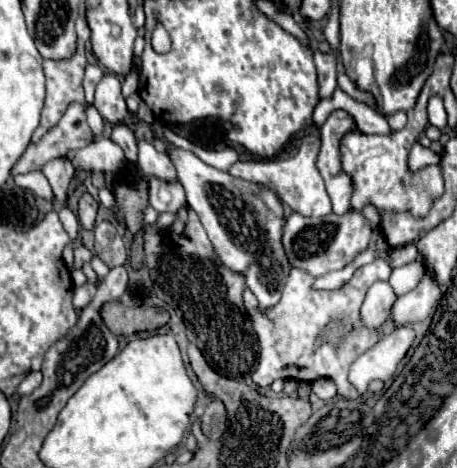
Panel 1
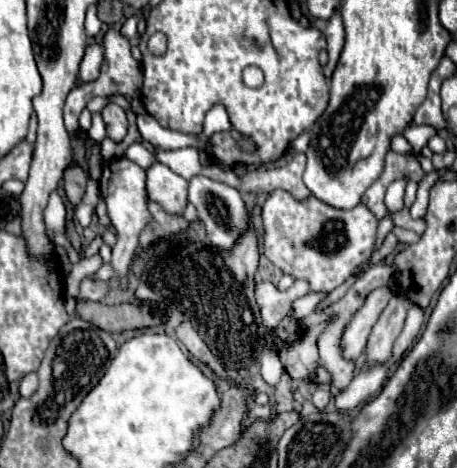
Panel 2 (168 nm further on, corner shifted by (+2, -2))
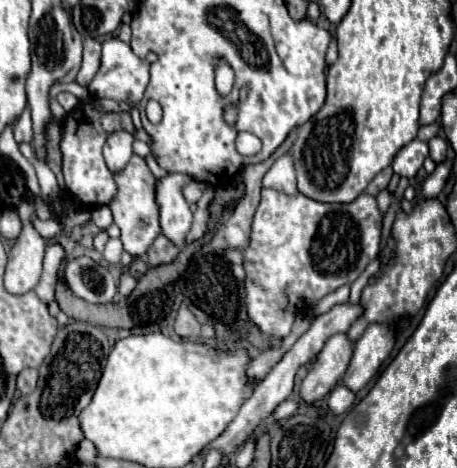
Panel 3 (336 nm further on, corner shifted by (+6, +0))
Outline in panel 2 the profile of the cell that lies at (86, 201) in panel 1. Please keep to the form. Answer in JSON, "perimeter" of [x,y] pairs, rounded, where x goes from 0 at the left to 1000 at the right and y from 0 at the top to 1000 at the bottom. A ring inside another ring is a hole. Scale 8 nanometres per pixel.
{"perimeter":[[[151,350],[138,368],[142,385],[142,415],[155,436],[173,436],[182,415],[186,415],[186,393],[190,393],[190,372],[173,350]]]}

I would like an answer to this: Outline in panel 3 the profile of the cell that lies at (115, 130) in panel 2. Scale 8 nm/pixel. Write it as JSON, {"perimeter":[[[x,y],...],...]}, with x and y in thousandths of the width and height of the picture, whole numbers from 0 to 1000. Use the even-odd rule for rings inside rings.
{"perimeter":[[[247,282],[247,291],[239,291],[225,316],[225,333],[243,368],[265,363],[282,346],[282,338],[291,333],[287,308],[291,308],[291,291],[282,282]]]}

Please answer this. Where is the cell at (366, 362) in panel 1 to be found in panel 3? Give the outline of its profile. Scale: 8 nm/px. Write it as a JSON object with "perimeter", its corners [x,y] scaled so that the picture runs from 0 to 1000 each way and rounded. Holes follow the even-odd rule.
{"perimeter":[[[742,816],[742,821],[724,833],[724,842],[720,842],[720,850],[716,850],[720,876],[724,876],[729,885],[751,885],[751,880],[759,880],[759,876],[772,868],[772,859],[777,859],[777,838],[764,833],[764,829],[755,829],[751,816]]]}

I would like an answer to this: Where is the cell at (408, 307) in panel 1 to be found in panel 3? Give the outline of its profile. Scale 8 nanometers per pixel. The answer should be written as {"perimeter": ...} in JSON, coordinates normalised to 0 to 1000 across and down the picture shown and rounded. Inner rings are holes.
{"perimeter":[[[807,692],[807,701],[799,701],[799,718],[790,718],[790,726],[777,735],[777,752],[751,803],[751,821],[772,838],[790,833],[851,765],[860,735],[864,718],[851,709],[851,701],[842,701],[842,692]]]}

